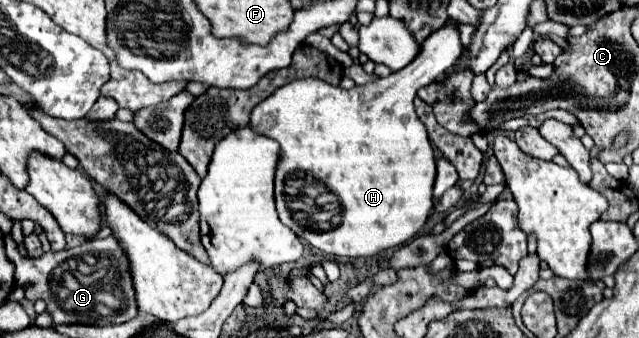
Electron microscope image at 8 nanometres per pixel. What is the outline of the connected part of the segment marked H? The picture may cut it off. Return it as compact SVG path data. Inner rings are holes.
M447 19L447 23L435 31L433 35L429 35L425 41L423 41L423 47L421 47L421 53L415 57L413 63L409 63L405 69L401 71L395 71L391 73L389 77L385 79L375 79L367 85L361 85L361 87L353 87L349 91L341 89L341 87L333 87L325 81L319 81L315 77L309 77L309 79L297 79L297 81L291 81L289 85L283 85L281 89L277 89L277 93L273 93L271 97L267 97L265 101L261 101L261 105L257 105L251 113L251 127L271 139L275 139L279 145L281 145L281 155L279 155L279 165L277 165L277 175L275 175L275 203L277 203L277 213L279 213L279 219L291 229L295 231L297 237L305 239L307 243L311 243L313 247L317 247L319 251L323 253L329 253L329 255L337 255L337 257L371 257L371 255L377 255L385 249L391 249L391 247L397 247L397 245L403 245L407 239L411 239L427 221L431 209L433 209L433 181L435 181L435 151L433 151L433 145L427 137L427 131L425 131L425 125L421 125L415 109L413 109L413 99L417 95L417 91L429 83L435 81L437 75L441 75L445 69L449 69L449 65L453 65L457 61L457 57L461 55L461 41L459 41L459 31L457 31L457 21L453 19ZM329 193L329 199L323 199L319 201L321 195Z

